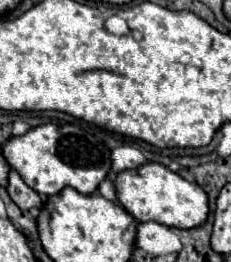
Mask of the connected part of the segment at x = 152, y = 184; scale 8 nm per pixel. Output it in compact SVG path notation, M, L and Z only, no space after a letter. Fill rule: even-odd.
M145 162L135 170L123 170L113 180L119 204L137 222L159 222L171 228L195 228L203 224L209 214L207 194L195 182L187 182L179 174L171 172L167 166L157 162Z

